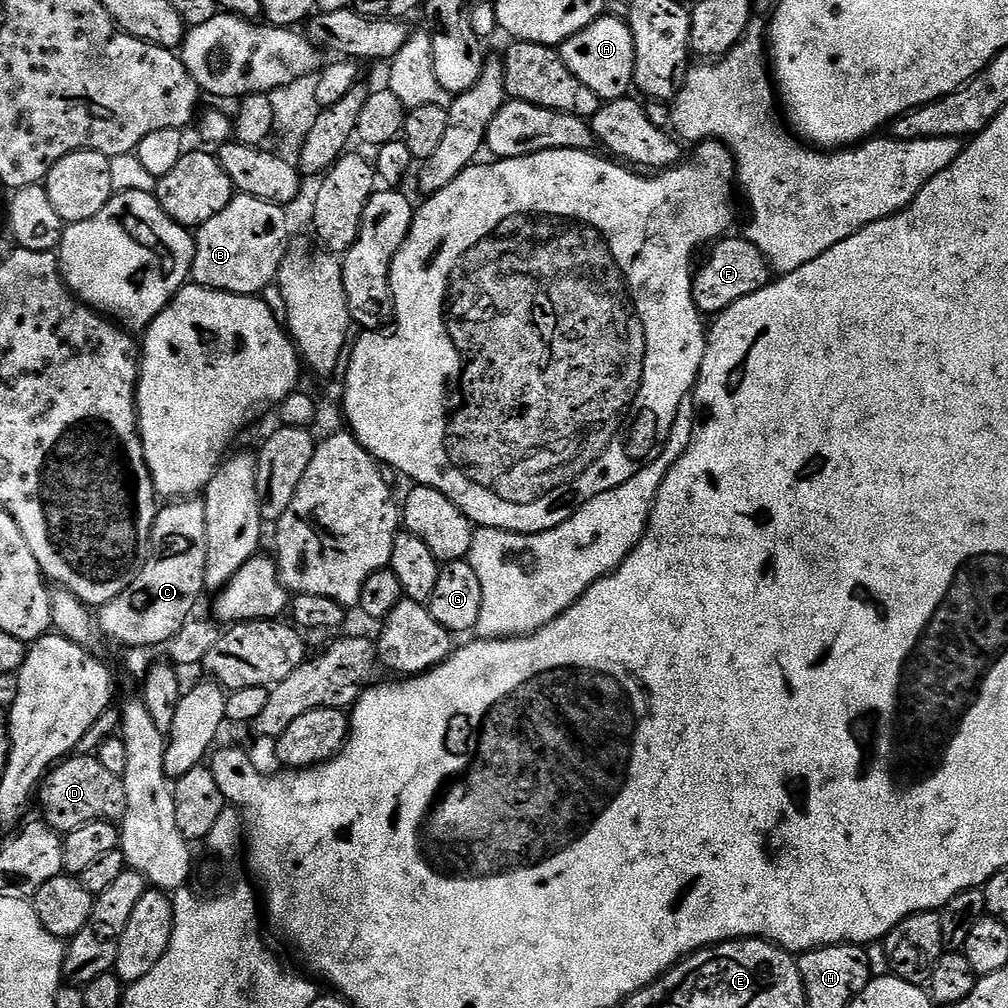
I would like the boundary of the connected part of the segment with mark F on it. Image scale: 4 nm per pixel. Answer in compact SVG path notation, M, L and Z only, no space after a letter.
M725 235L711 245L712 253L704 260L704 265L695 269L692 278L692 297L696 303L696 309L702 314L719 314L724 309L754 294L772 283L774 273L768 267L768 259L743 235Z

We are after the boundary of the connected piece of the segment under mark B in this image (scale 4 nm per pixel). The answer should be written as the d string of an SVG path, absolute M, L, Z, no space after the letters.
M233 195L226 210L214 214L210 222L195 229L196 253L191 279L203 288L229 292L239 296L254 296L273 287L282 258L288 252L288 216L283 207L262 198Z

